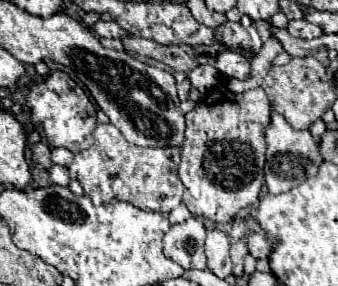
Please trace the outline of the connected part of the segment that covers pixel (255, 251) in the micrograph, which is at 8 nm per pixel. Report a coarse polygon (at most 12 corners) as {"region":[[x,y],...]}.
{"region":[[249,234],[249,254],[267,258],[273,242],[263,234]]}

